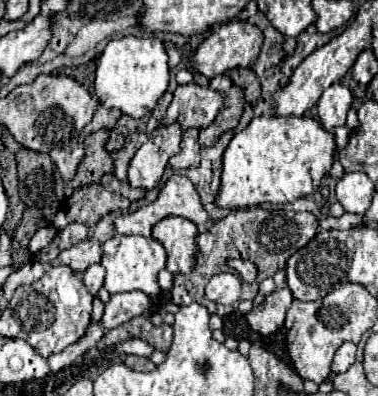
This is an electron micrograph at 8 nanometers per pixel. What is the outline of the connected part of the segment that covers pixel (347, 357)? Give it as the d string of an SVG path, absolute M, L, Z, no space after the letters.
M346 342L337 349L333 359L333 371L343 373L355 363L357 346L354 343Z

